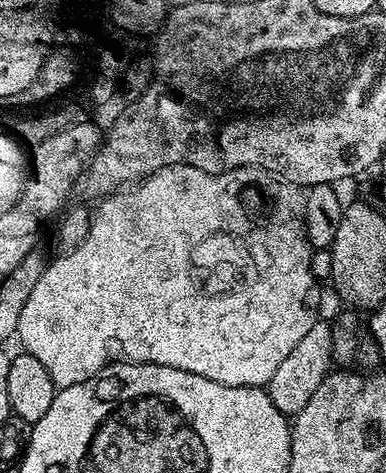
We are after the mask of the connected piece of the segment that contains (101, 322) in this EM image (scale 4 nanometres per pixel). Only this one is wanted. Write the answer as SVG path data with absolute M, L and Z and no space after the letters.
M176 164L174 168L164 168L158 172L154 172L141 183L126 187L124 190L114 192L112 196L104 197L92 209L89 217L89 233L83 242L79 242L79 246L75 246L70 252L62 252L56 257L57 261L50 263L45 269L45 273L39 278L39 282L35 282L35 290L31 290L31 294L27 298L27 302L23 305L23 312L19 314L17 322L16 339L21 339L20 347L24 351L29 352L32 356L39 360L40 365L47 370L47 374L51 374L51 382L54 389L66 388L67 386L75 386L75 382L83 382L87 378L91 378L99 369L104 368L106 364L116 364L124 362L126 364L158 364L159 366L175 366L175 370L187 370L187 374L199 374L199 378L211 378L211 382L219 382L223 386L243 386L244 388L265 388L268 385L271 374L275 374L275 370L279 370L279 365L283 362L283 358L287 358L287 354L291 354L291 350L295 350L295 345L301 341L307 334L307 330L311 330L311 326L315 323L315 316L309 309L309 295L313 292L313 256L314 249L309 247L309 241L305 238L305 232L237 232L237 236L241 236L241 240L245 240L245 244L249 244L249 252L253 252L253 260L257 260L257 269L261 272L261 284L256 284L254 288L243 292L238 296L226 299L204 299L197 298L191 294L191 285L185 280L185 256L188 255L189 248L192 248L196 240L200 240L200 236L209 233L209 188L241 188L241 176L228 176L226 172L204 172L195 166L187 166L186 164Z

